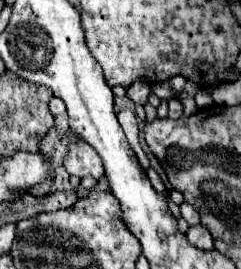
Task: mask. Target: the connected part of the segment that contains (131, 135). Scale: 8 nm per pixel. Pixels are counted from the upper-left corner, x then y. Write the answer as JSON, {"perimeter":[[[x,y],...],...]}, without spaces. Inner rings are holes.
{"perimeter":[[[130,108],[120,110],[120,112],[118,112],[118,122],[120,122],[122,130],[126,132],[126,138],[128,138],[130,146],[132,146],[132,150],[136,152],[140,164],[142,164],[144,170],[146,170],[150,164],[148,164],[148,158],[146,158],[146,154],[144,154],[140,142],[138,142],[138,124],[136,124],[136,114],[134,114],[134,110],[130,110]]]}

